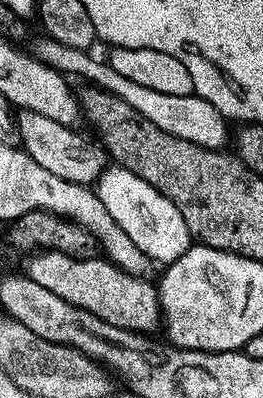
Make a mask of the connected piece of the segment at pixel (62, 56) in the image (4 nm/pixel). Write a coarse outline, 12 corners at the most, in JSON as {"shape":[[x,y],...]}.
{"shape":[[40,37],[34,57],[132,104],[156,128],[226,150],[228,119],[199,94],[171,96],[93,53]]}

